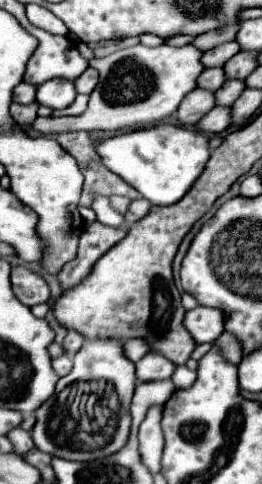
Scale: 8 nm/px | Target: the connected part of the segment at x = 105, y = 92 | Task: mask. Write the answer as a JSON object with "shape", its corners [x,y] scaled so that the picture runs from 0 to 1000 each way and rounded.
{"shape":[[[515,93],[462,105],[439,105],[393,122],[363,126],[378,143],[378,171],[347,192],[340,221],[317,238],[256,242],[141,242],[118,262],[164,279],[248,275],[248,271],[347,271],[401,267],[447,271],[469,262],[546,262],[599,254],[676,229],[698,200],[752,180],[752,159],[782,143],[767,130],[775,105],[706,93],[706,97],[553,97]]]}

